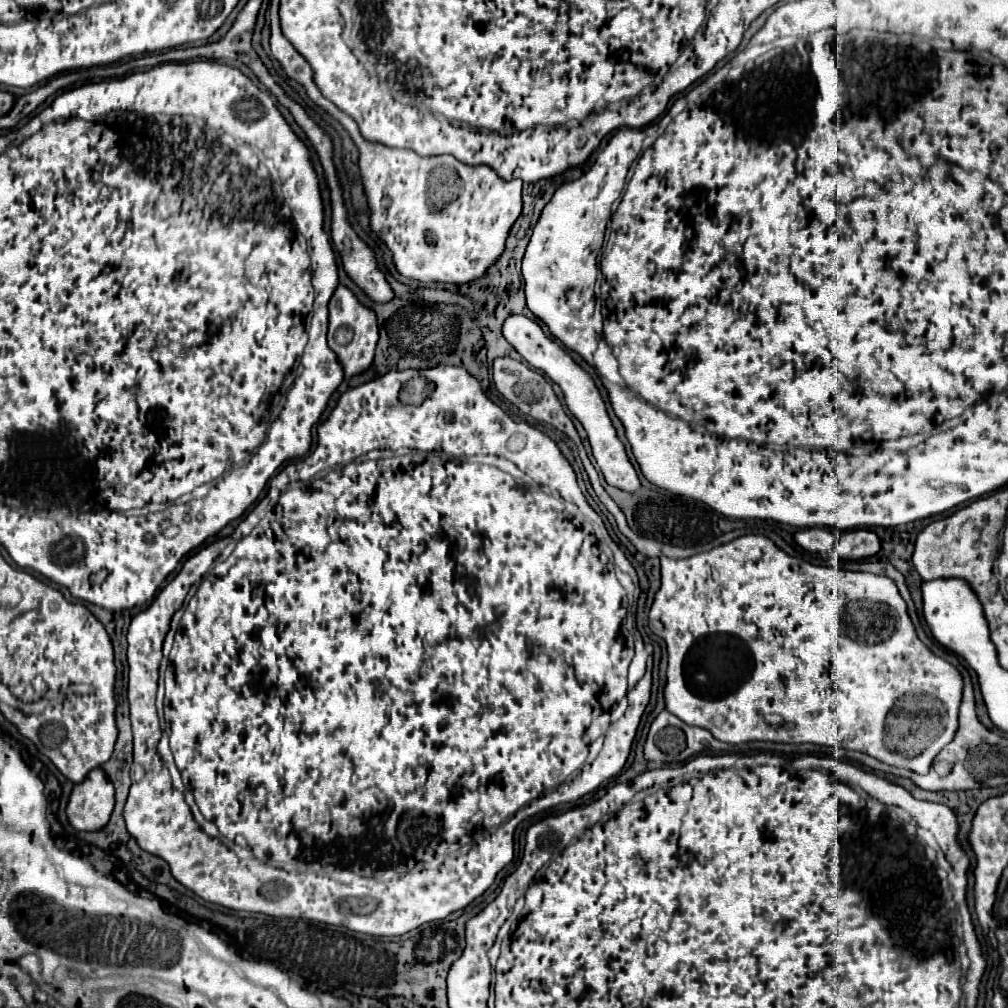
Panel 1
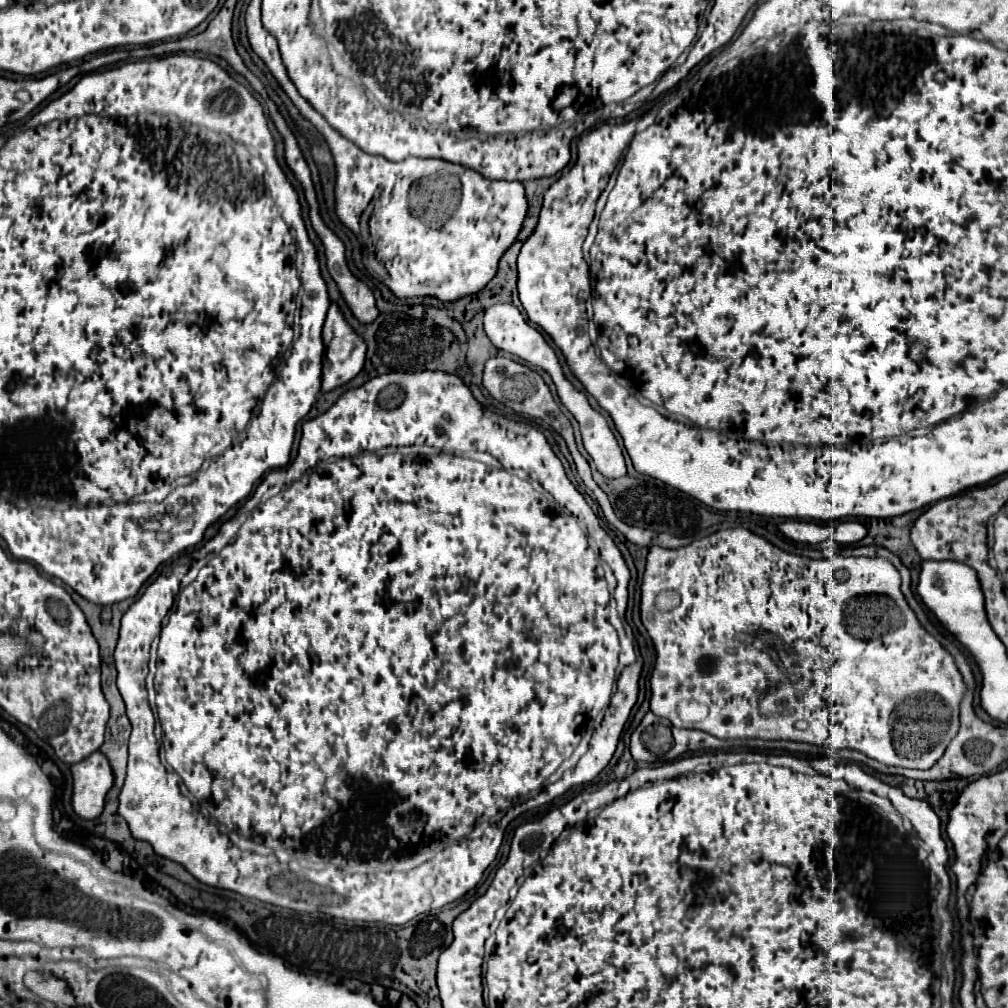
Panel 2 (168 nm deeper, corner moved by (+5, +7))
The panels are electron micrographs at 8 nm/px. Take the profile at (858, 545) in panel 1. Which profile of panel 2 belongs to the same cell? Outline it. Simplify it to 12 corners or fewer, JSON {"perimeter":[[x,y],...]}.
{"perimeter":[[849,519],[839,522],[834,539],[854,545],[866,537],[866,527]]}

